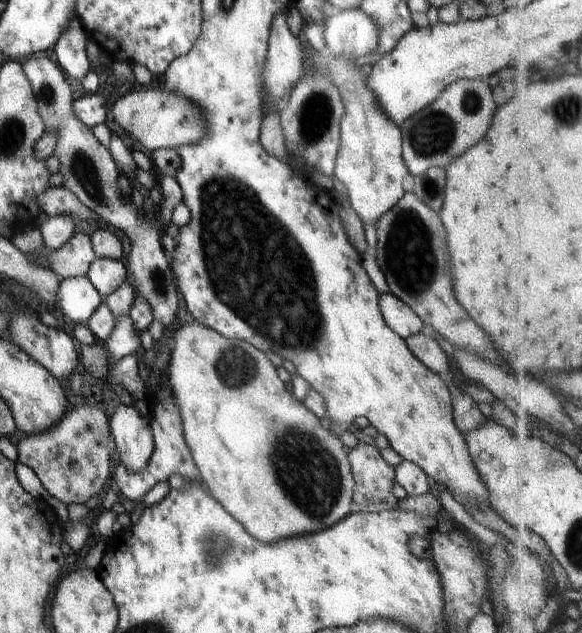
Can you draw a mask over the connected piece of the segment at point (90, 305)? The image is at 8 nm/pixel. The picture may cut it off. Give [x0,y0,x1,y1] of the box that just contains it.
[53,276,102,324]

